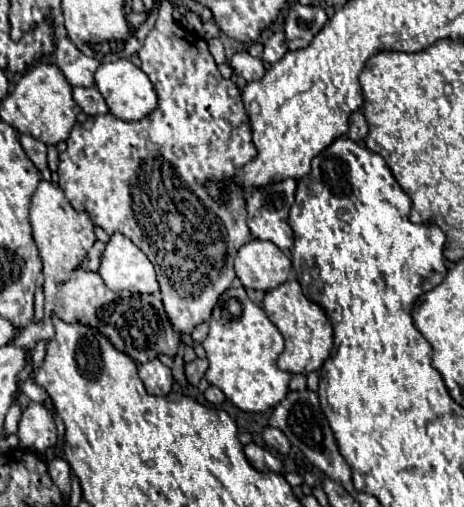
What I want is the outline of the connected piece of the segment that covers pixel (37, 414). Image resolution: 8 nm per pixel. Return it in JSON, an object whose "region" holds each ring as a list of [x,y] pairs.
{"region":[[[29,403],[23,409],[23,417],[19,423],[19,447],[35,451],[35,453],[43,453],[51,447],[55,447],[57,443],[57,429],[53,423],[53,417],[47,413],[45,407],[41,407],[39,403]]]}

